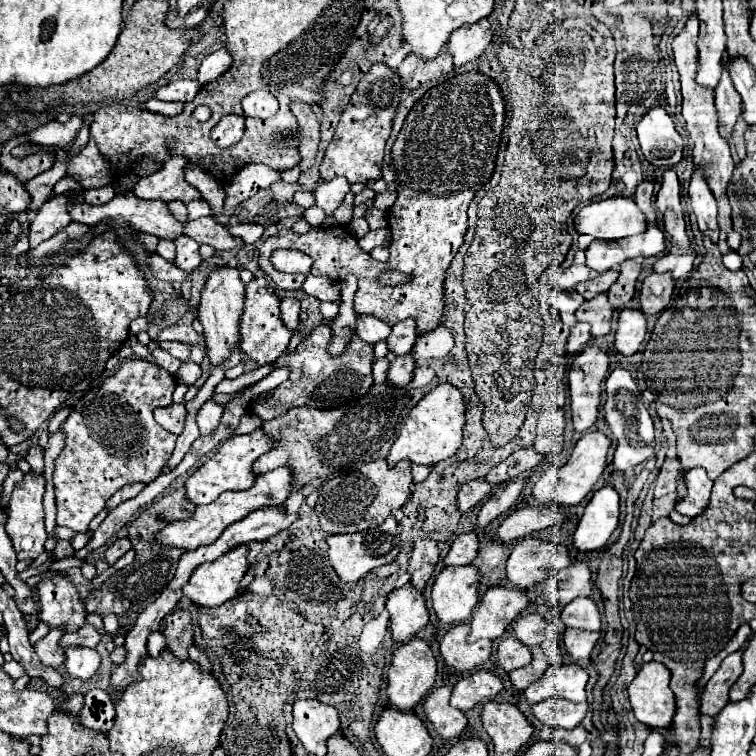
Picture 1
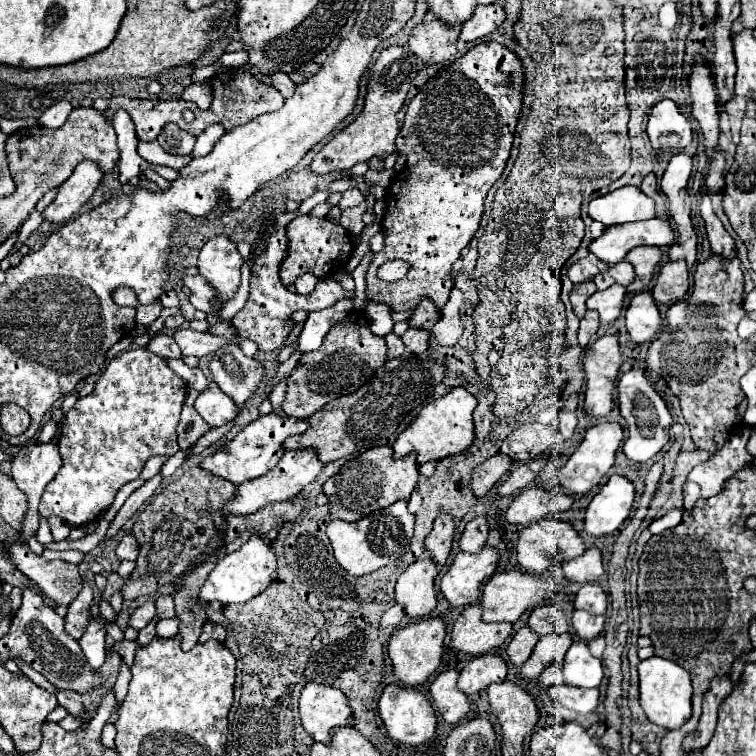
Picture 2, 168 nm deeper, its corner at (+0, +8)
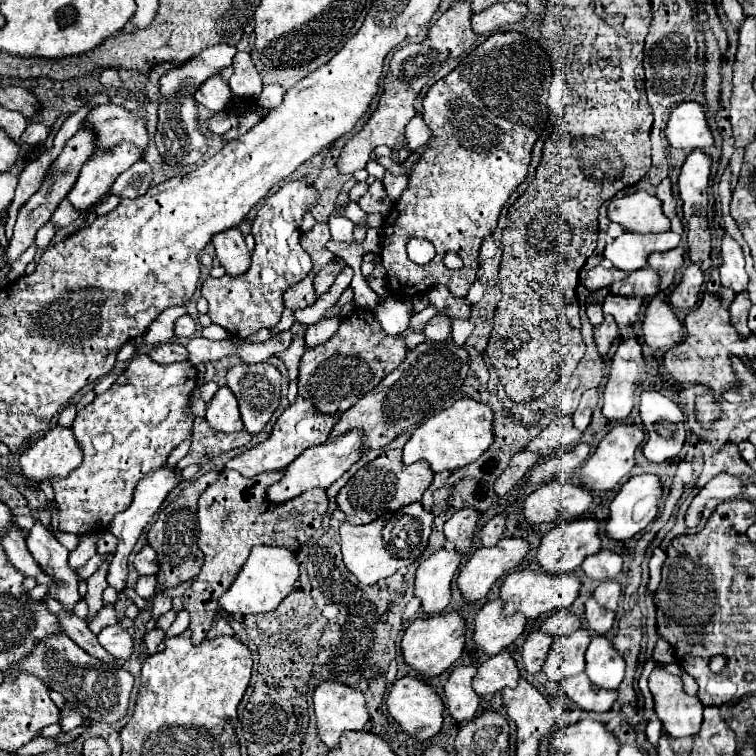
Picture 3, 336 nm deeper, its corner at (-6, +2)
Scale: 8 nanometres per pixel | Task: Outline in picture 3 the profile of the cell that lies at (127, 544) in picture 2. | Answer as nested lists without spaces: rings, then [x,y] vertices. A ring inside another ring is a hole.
[[[144,546],[136,558],[134,558],[134,568],[138,570],[140,576],[144,574],[158,574],[158,562],[156,562],[156,552],[150,546]]]

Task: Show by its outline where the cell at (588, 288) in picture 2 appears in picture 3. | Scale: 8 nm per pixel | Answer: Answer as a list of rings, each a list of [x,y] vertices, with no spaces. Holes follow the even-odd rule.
[[[592,296],[588,298],[588,308],[586,308],[586,314],[588,314],[588,318],[590,318],[590,322],[592,322],[594,326],[598,326],[598,324],[604,320],[602,306],[600,306],[600,304],[596,304],[596,302],[592,302]]]

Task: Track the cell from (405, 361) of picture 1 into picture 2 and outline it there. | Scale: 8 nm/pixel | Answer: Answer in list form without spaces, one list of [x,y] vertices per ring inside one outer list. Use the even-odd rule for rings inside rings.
[[[410,328],[402,336],[402,342],[404,342],[404,346],[406,346],[406,350],[410,354],[420,356],[428,348],[428,338],[430,338],[430,332],[428,330],[414,330],[414,328]]]

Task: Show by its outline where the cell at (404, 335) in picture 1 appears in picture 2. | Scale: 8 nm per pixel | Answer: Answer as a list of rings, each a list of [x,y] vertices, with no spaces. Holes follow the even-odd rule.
[[[424,298],[424,300],[420,300],[420,304],[414,308],[414,312],[410,314],[408,324],[410,324],[410,328],[430,330],[430,328],[436,324],[438,318],[440,318],[440,312],[434,308],[432,300],[430,300],[430,298]]]

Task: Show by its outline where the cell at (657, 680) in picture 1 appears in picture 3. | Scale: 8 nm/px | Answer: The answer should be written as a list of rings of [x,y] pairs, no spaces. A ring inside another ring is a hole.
[[[656,668],[648,680],[654,696],[654,708],[664,728],[672,738],[696,736],[704,722],[704,706],[698,698],[688,696],[682,688],[682,678]]]

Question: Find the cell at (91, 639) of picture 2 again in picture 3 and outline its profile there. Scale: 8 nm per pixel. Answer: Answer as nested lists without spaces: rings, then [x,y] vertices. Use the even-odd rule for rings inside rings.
[[[120,624],[106,626],[98,634],[98,642],[104,646],[104,650],[108,650],[118,660],[128,660],[134,652],[134,640],[132,640],[130,632],[126,628],[122,628]]]

